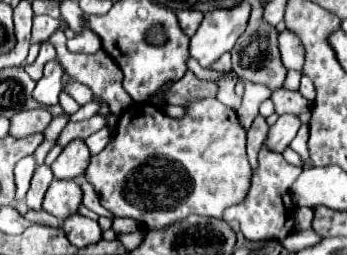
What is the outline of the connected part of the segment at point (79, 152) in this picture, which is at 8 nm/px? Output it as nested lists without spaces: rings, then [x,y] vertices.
[[[74,140],[54,160],[52,172],[56,180],[78,180],[84,176],[88,164],[90,164],[90,150],[82,140]]]

